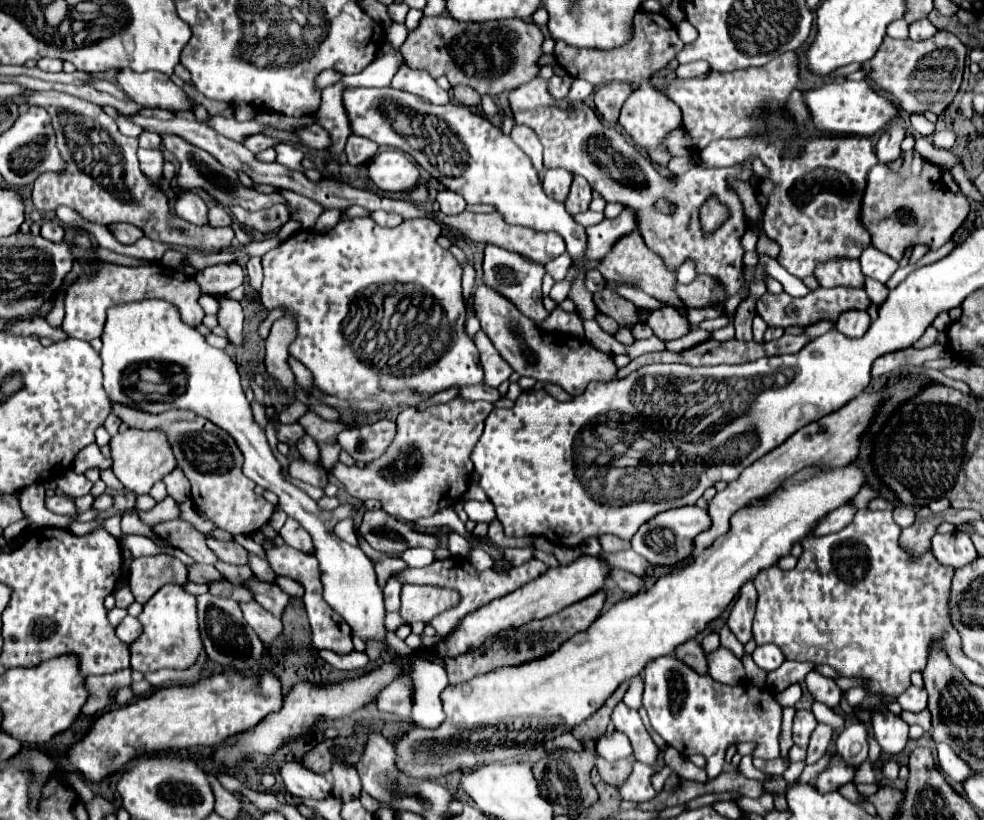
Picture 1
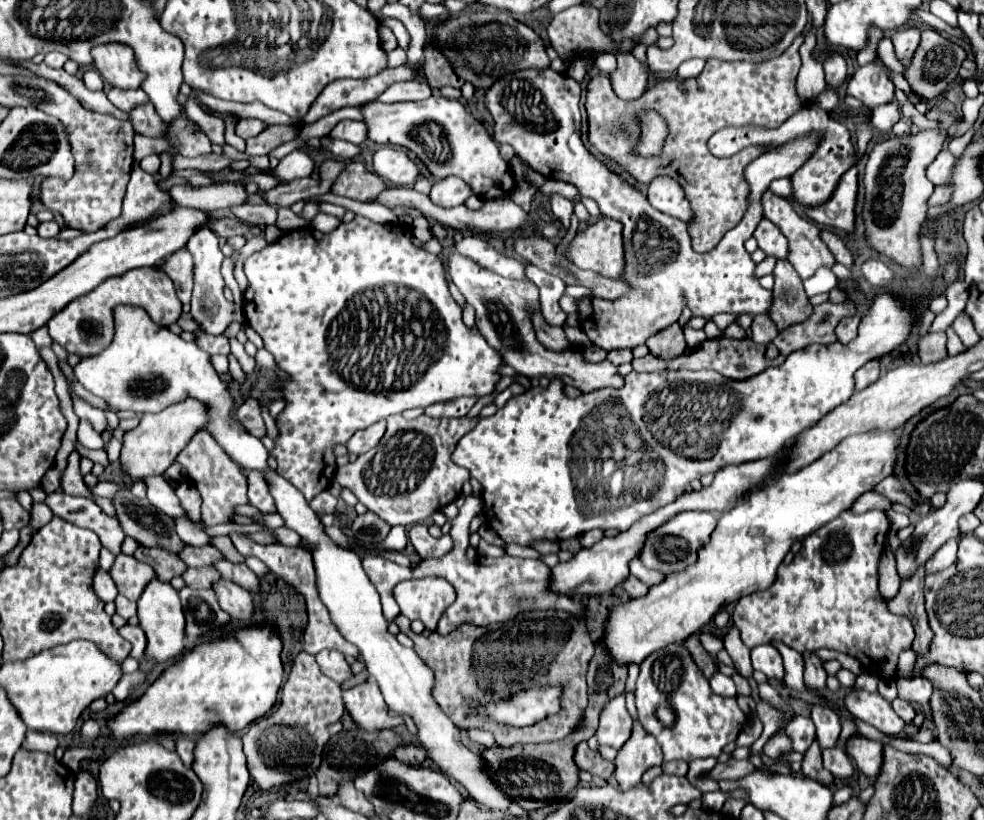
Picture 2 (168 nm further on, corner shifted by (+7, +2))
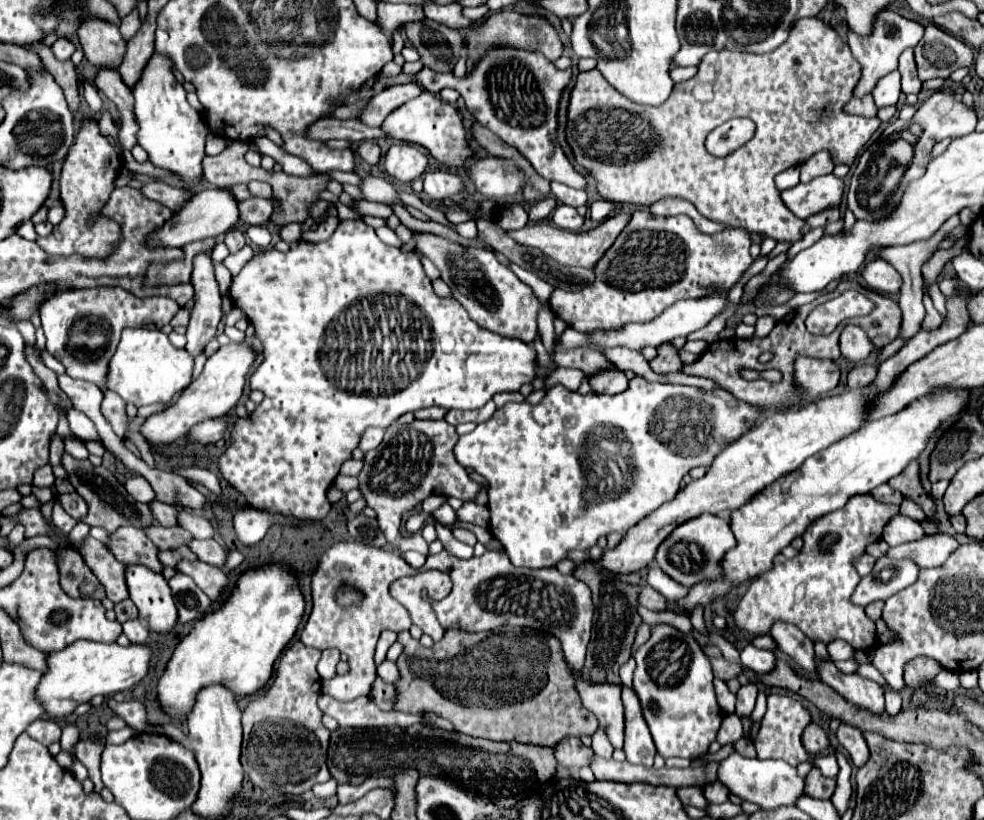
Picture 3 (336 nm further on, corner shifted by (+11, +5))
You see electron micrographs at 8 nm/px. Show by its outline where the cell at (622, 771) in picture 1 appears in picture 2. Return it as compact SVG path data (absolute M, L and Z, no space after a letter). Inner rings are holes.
M586 741L578 743L576 757L574 759L576 759L576 765L580 767L580 771L588 771L588 773L598 775L602 779L610 779L612 773L614 773L614 763L602 759L600 753L598 751L592 751Z

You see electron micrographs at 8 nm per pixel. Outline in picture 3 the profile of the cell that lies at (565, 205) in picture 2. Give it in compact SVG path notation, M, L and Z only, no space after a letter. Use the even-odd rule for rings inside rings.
M564 204L554 210L552 220L554 220L554 224L556 224L558 228L562 228L562 230L574 230L574 232L580 232L580 228L582 228L582 224L584 224L584 216L580 216L580 214L576 212L576 208L564 206Z

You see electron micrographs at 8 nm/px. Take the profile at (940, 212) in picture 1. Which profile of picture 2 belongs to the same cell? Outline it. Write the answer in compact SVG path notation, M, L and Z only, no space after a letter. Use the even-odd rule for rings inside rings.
M854 165L842 175L840 185L836 187L828 203L814 209L804 209L804 213L818 225L840 229L844 233L854 233L856 197L858 197L858 167Z

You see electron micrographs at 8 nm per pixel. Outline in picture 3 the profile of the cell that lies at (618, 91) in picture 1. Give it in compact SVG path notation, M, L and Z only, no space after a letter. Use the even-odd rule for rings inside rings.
M800 18L792 30L790 30L790 36L788 36L788 42L784 42L782 46L778 46L774 52L768 52L768 54L744 54L744 52L734 52L734 50L722 50L722 52L710 52L704 56L704 60L700 62L698 66L698 74L686 82L680 82L674 86L670 98L660 104L660 106L642 106L642 104L634 104L630 102L628 98L624 98L616 88L612 88L604 78L602 74L594 68L594 70L588 70L588 72L580 72L576 76L576 84L574 88L570 90L570 102L568 102L568 120L566 120L566 142L570 144L572 152L574 152L574 158L576 162L596 180L596 190L600 194L602 200L608 200L608 202L618 202L618 204L634 204L634 206L650 206L652 202L658 202L660 198L666 198L666 196L676 196L676 198L684 198L688 202L692 202L698 212L710 220L716 220L716 222L726 222L730 224L732 228L746 228L746 230L752 230L752 232L764 232L764 236L770 236L778 242L798 242L802 238L800 234L800 228L804 226L804 220L796 218L782 202L780 198L780 192L774 190L774 176L790 166L796 166L800 164L802 160L808 160L812 154L820 152L820 150L828 150L832 152L832 162L834 164L852 164L856 154L862 150L862 146L870 140L870 136L880 128L880 118L874 116L874 118L862 118L862 116L852 116L852 114L846 114L844 112L844 104L850 102L852 98L852 92L856 88L860 80L860 64L852 58L852 52L848 48L846 42L842 42L842 38L838 36L836 28L826 24L824 20L820 18ZM734 116L746 116L750 120L754 120L756 124L756 134L750 142L746 142L744 146L740 146L738 150L734 150L732 154L724 156L724 158L716 158L712 156L705 147L706 136L710 130L714 130L716 126L720 126L722 122L734 118ZM622 144L626 144L626 150L628 148L634 148L634 156L640 154L640 150L644 152L644 158L638 158L634 162L628 160L626 154L620 154L618 148L624 148Z

